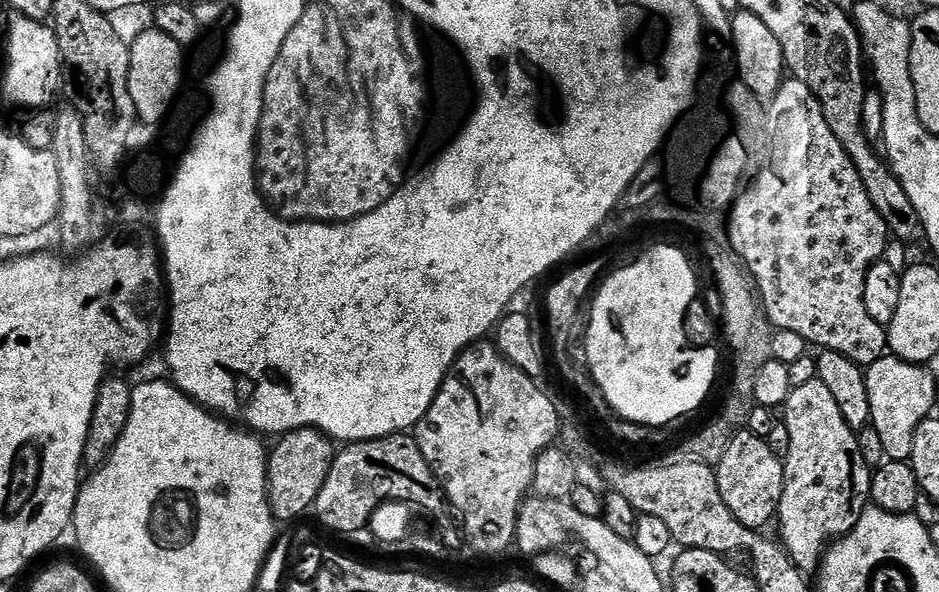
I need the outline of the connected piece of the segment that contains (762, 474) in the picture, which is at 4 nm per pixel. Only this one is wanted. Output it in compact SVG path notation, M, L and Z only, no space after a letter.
M749 429L740 430L729 444L715 474L719 494L726 506L747 528L764 529L766 522L775 517L785 486L784 466L781 457L774 454L767 439L762 439Z

